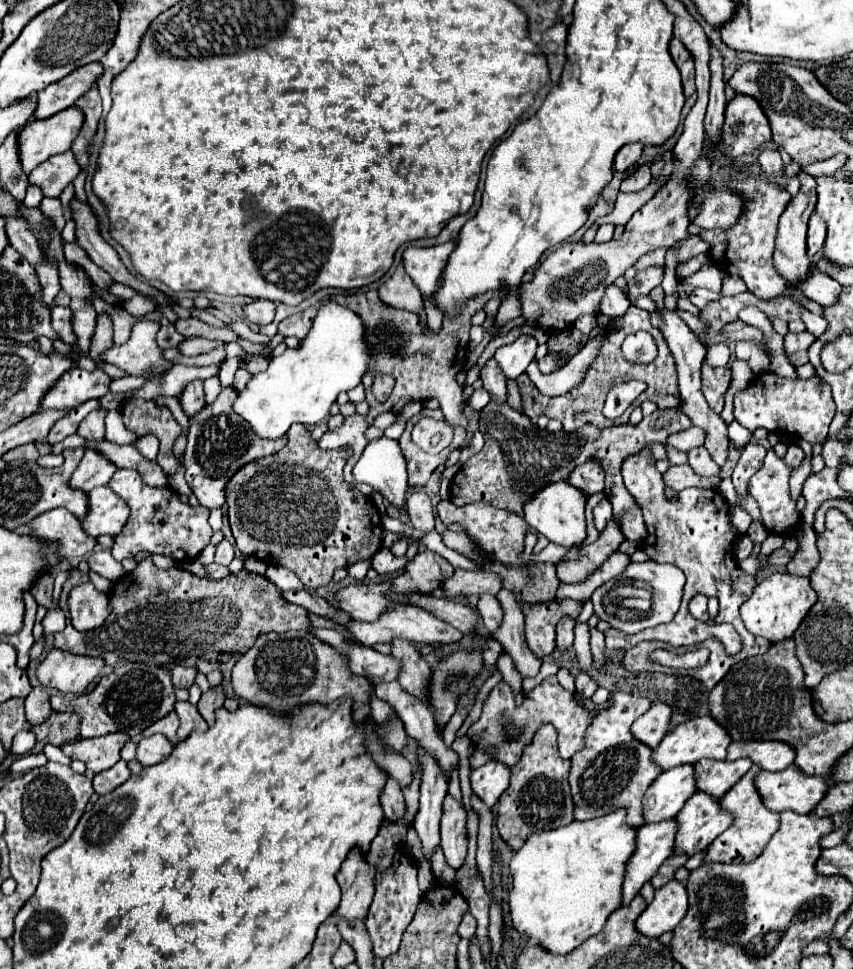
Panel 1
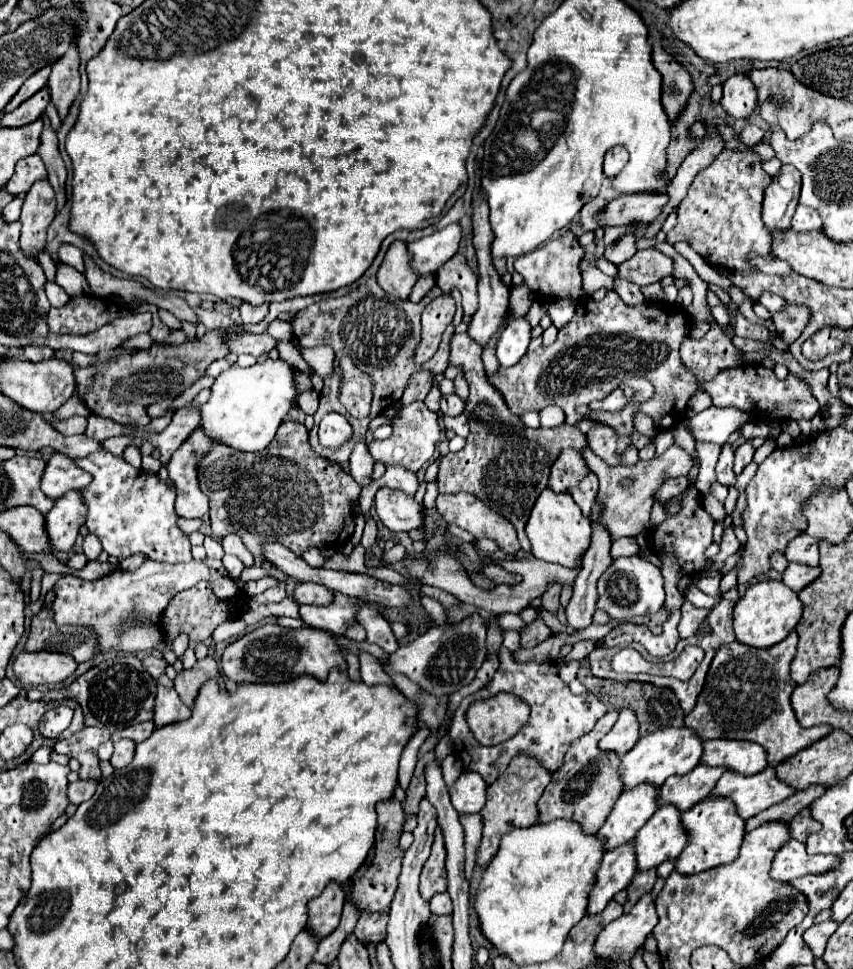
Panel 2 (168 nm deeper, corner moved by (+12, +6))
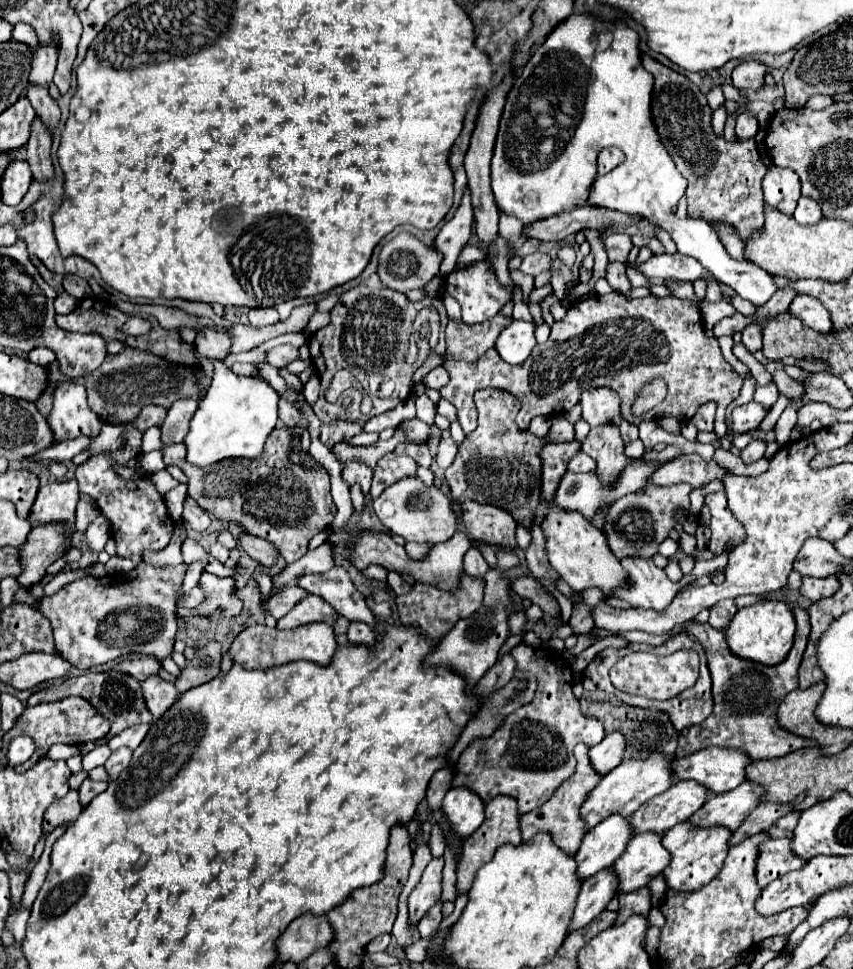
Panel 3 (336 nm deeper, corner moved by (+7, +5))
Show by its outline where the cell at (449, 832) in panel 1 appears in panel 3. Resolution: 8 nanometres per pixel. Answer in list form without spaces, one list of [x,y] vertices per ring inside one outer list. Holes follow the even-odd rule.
[[[434,857],[426,865],[420,883],[408,897],[410,921],[414,923],[420,921],[430,907],[442,901],[442,869],[444,869],[444,857]]]

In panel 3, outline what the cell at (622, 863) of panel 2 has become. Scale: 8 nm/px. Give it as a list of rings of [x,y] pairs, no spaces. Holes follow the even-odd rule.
[[[612,867],[602,869],[600,873],[588,877],[582,883],[570,931],[580,929],[590,921],[594,921],[606,909],[616,891],[618,891],[618,875],[614,873]]]

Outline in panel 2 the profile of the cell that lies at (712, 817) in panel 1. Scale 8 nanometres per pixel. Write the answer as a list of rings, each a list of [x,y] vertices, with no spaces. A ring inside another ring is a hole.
[[[661,806],[651,820],[633,838],[637,870],[649,870],[665,860],[675,860],[685,844],[687,832],[681,826],[681,812],[673,806]]]

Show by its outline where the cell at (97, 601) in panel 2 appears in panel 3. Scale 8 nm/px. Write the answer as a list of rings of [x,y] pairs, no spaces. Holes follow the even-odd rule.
[[[136,565],[130,579],[100,581],[78,579],[62,587],[52,597],[42,597],[38,611],[42,611],[54,629],[58,655],[68,659],[76,669],[92,669],[114,661],[122,655],[142,653],[158,661],[172,657],[176,639],[176,595],[186,577],[188,565],[174,567]]]

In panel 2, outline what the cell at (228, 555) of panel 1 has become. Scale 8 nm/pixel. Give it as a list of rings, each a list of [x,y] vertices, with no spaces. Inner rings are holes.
[[[205,538],[203,547],[206,552],[206,557],[215,558],[215,560],[221,560],[224,556],[224,551],[220,542],[217,542],[215,538]]]

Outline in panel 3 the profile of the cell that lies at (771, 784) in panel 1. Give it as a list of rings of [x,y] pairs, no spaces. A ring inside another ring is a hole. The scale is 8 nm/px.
[[[744,781],[734,791],[710,795],[708,801],[690,817],[694,825],[726,825],[738,829],[744,819],[762,803],[764,787],[752,781]]]

